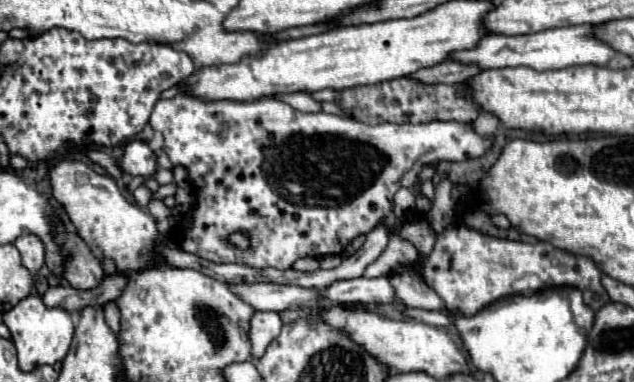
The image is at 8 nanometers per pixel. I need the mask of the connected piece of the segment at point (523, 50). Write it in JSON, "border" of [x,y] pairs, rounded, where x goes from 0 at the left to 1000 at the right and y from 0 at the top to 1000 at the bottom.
{"border":[[[909,65],[909,71],[883,71],[883,76],[864,76],[849,81],[836,92],[770,92],[751,134],[726,134],[726,144],[713,144],[713,154],[726,165],[751,165],[760,181],[785,181],[785,175],[836,175],[842,186],[861,186],[861,181],[893,181],[909,170],[943,170],[956,175],[959,160],[972,144],[972,128],[965,128],[956,107],[950,107],[940,86],[937,65]]]}

